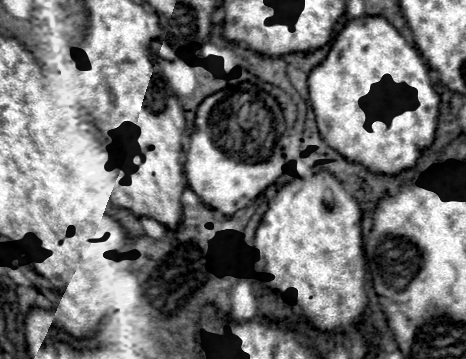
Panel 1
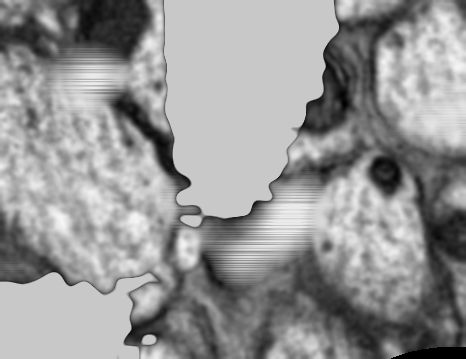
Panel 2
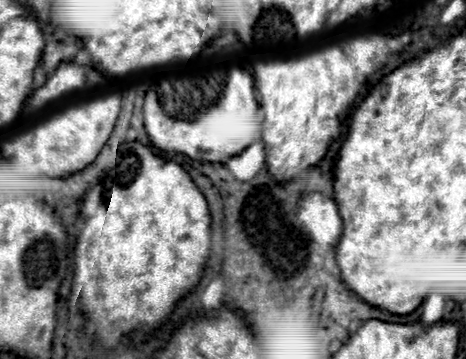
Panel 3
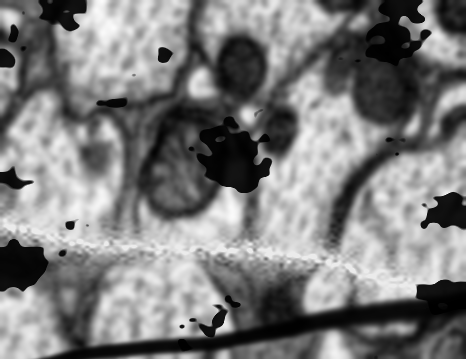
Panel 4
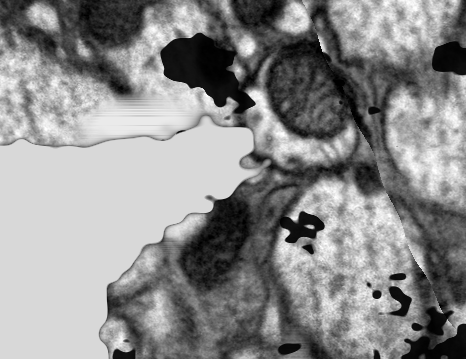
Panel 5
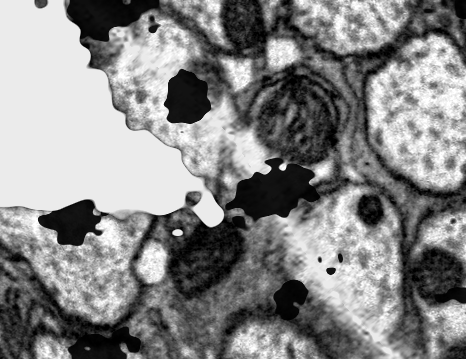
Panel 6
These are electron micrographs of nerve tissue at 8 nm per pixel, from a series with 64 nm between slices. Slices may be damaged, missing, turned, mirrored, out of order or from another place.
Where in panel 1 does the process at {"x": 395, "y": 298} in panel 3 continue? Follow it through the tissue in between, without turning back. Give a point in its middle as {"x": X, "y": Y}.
{"x": 28, "y": 163}

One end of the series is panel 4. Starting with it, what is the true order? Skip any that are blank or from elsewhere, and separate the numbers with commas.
4, 5, 3, 2, 6, 1

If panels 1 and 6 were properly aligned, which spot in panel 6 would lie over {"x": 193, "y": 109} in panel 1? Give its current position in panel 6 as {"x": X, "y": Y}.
{"x": 245, "y": 98}

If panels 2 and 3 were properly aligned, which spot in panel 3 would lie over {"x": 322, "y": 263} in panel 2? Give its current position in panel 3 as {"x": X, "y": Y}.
{"x": 195, "y": 251}

